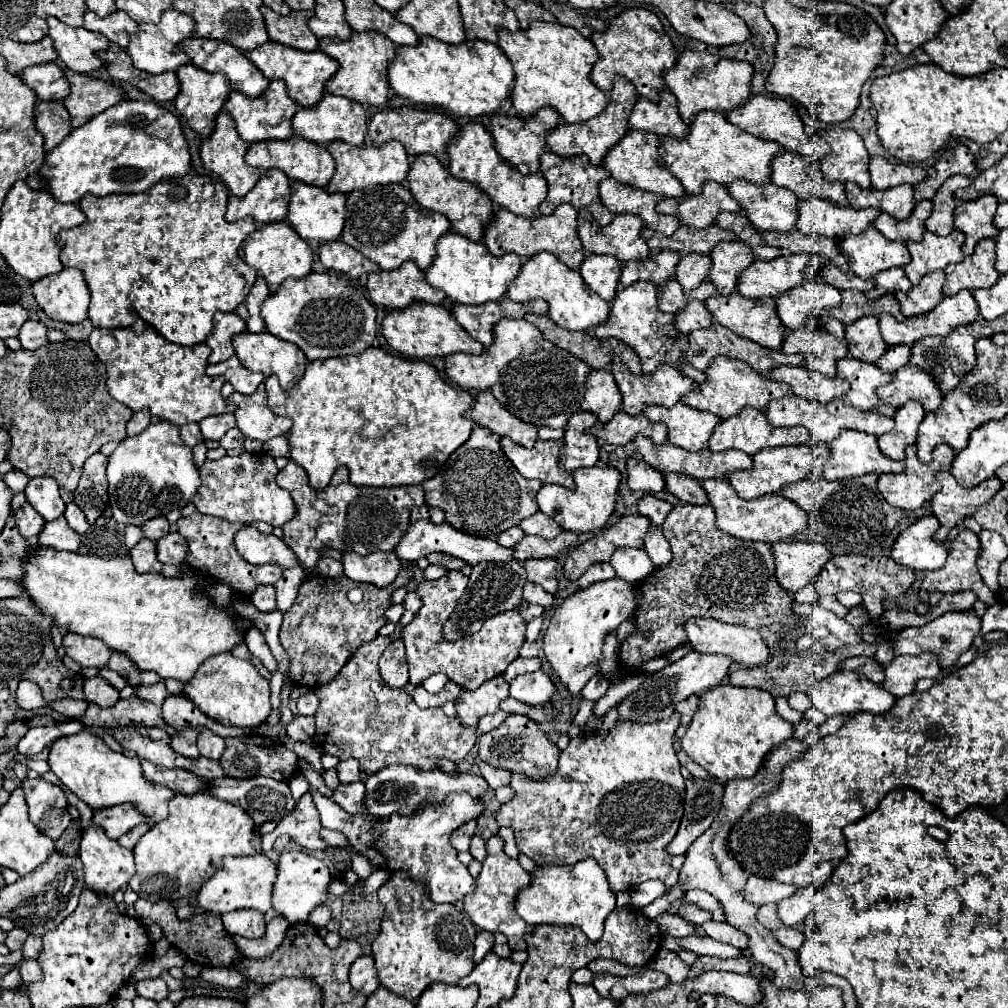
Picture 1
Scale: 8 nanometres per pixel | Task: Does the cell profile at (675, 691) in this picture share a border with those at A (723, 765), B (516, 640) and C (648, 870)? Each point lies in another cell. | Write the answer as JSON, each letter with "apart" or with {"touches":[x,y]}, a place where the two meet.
{"A":{"touches":[710,688]},"B":"apart","C":{"touches":[647,722]}}

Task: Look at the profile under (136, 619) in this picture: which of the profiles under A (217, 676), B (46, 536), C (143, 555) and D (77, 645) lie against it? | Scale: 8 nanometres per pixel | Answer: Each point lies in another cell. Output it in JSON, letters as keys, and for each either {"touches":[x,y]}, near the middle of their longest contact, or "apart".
{"A":{"touches":[203,663]},"B":{"touches":[55,549]},"C":{"touches":[150,573]},"D":{"touches":[91,636]}}

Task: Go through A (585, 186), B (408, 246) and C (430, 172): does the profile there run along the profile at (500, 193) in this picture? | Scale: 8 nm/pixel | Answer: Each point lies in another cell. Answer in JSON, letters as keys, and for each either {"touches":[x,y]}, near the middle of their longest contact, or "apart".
{"A":{"touches":[547,190]},"B":"apart","C":{"touches":[472,183]}}

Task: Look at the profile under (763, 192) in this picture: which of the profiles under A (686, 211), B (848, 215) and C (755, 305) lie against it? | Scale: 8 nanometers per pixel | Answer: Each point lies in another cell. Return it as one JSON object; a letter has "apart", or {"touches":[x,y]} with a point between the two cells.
{"A":{"touches":[734,198]},"B":{"touches":[797,215]},"C":"apart"}

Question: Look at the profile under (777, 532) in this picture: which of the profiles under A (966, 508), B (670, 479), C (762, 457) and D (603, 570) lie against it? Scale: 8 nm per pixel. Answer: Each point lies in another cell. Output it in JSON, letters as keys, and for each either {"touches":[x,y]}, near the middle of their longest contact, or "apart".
{"A":"apart","B":{"touches":[705,492]},"C":{"touches":[746,498]},"D":"apart"}

